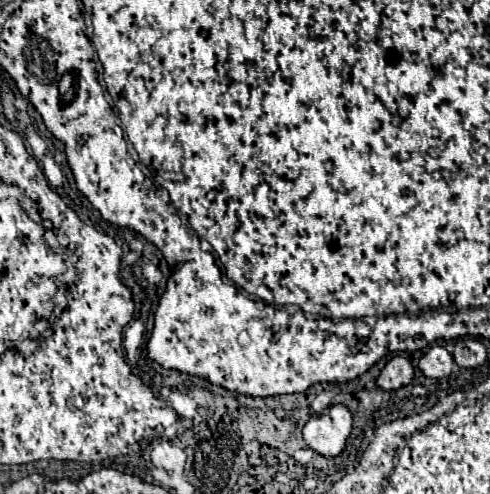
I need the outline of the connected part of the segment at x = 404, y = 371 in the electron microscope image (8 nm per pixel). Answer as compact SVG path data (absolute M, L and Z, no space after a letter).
M394 356L386 366L384 370L380 372L376 384L382 388L382 390L398 390L406 384L410 384L414 378L414 366L408 358L404 356Z

